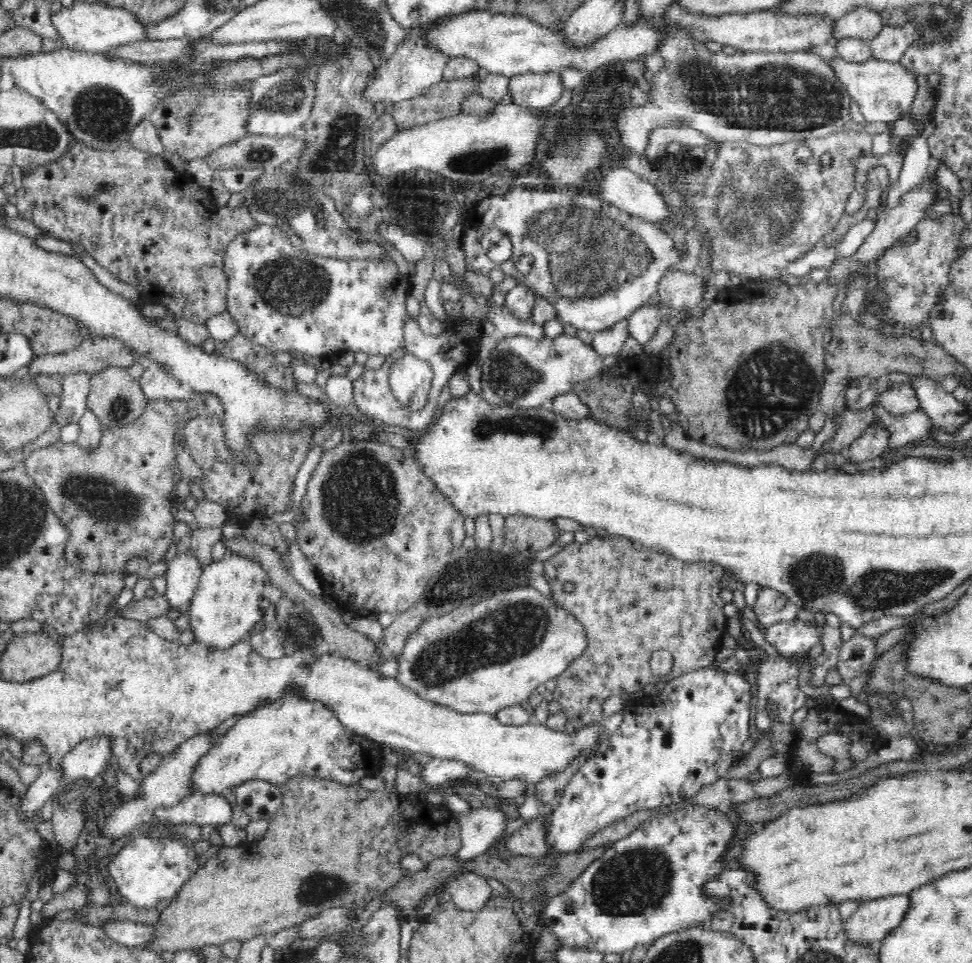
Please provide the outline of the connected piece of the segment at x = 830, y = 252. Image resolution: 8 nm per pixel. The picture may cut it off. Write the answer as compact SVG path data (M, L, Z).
M817 242L806 254L796 259L796 262L786 266L785 273L796 277L804 277L809 275L814 268L820 270L820 268L832 266L834 258L838 256L838 246L840 246L840 243L826 246L826 244Z

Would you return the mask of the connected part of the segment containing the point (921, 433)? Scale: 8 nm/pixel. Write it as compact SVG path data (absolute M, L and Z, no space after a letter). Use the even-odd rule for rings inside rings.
M922 406L902 416L888 412L884 416L884 426L889 434L887 445L880 456L886 456L888 452L898 452L904 444L930 442L934 438L934 427Z

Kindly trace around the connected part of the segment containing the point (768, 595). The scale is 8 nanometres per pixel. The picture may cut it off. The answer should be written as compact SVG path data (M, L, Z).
M758 587L757 600L754 602L752 610L760 623L768 628L780 622L796 620L799 610L792 599L776 589L768 587Z

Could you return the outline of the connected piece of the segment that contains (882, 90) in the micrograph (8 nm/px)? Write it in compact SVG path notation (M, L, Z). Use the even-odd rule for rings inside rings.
M871 56L862 62L845 61L838 57L827 60L826 63L847 88L848 94L856 102L866 121L894 123L903 117L914 100L918 78L904 70L899 62L886 62Z

